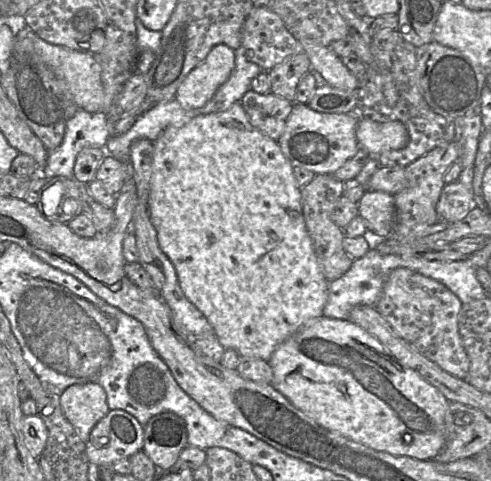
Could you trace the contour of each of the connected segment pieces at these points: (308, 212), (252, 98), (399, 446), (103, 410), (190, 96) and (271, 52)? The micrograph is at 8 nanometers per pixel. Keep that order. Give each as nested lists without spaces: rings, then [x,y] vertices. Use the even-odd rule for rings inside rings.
[[[315,175],[313,180],[301,188],[302,212],[308,234],[312,240],[315,255],[324,277],[333,282],[343,276],[352,266],[354,260],[345,252],[342,228],[332,220],[331,215],[337,201],[343,196],[344,182],[332,175]]]
[[[251,89],[240,102],[251,124],[271,139],[278,141],[284,132],[294,103],[273,93],[259,94]]]
[[[321,316],[308,322],[294,335],[279,344],[267,362],[273,371],[272,387],[284,395],[296,408],[330,431],[337,432],[376,451],[387,452],[394,456],[407,456],[417,460],[433,460],[445,444],[445,416],[450,402],[417,372],[402,365],[376,337],[349,320]]]
[[[96,383],[71,385],[59,396],[63,416],[84,443],[95,424],[110,410],[106,397],[105,390]]]
[[[224,44],[214,46],[204,61],[181,82],[175,99],[184,110],[203,107],[228,80],[234,68],[234,50]]]
[[[254,6],[242,27],[242,47],[246,49],[248,61],[269,71],[287,57],[297,53],[300,42],[287,30],[282,19],[268,7]]]

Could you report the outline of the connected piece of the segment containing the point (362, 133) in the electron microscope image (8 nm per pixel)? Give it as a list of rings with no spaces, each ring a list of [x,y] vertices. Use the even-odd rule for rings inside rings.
[[[367,117],[359,118],[356,138],[360,149],[365,150],[370,158],[377,160],[382,152],[402,149],[409,142],[407,128],[402,122],[379,123]]]

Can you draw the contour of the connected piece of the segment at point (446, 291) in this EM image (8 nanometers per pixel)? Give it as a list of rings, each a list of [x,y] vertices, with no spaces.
[[[403,267],[397,268],[390,273],[375,306],[375,309],[394,331],[424,357],[447,373],[465,380],[470,368],[470,360],[459,333],[459,313],[461,308],[462,302],[460,299],[444,284]]]

